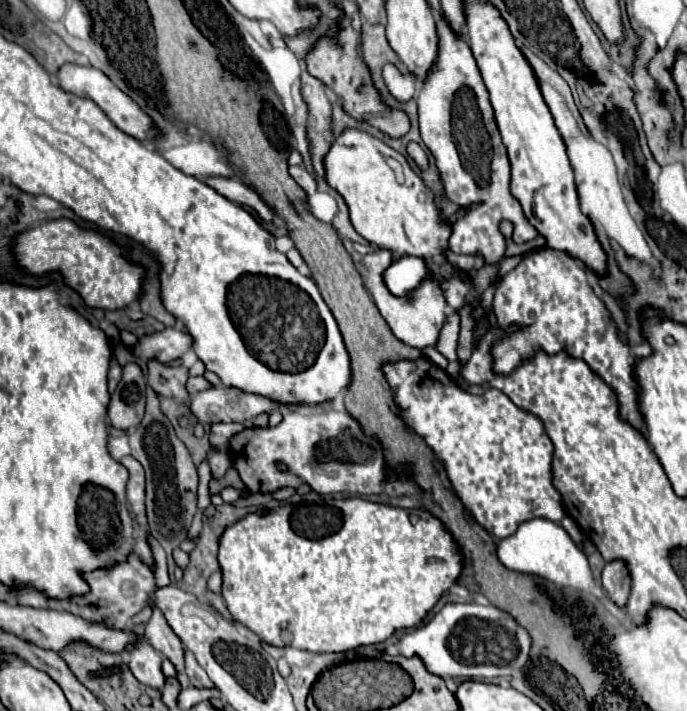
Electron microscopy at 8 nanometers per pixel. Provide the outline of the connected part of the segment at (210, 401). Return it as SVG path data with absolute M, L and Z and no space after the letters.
M208 388L190 396L190 412L198 422L244 422L252 420L262 412L282 408L280 404L260 398L256 394L242 392L238 388Z

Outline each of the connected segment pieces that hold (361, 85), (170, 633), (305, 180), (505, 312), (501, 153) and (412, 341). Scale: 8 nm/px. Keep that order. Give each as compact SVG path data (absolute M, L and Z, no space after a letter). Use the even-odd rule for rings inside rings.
M344 18L340 24L342 24L342 32L338 34L338 38L320 38L318 44L306 56L306 64L308 64L310 74L320 78L334 94L344 98L344 110L352 118L364 120L368 126L372 126L392 138L404 136L410 128L408 116L402 110L392 110L382 104L380 94L376 92L376 88L372 84L370 72L358 52L358 36L350 24L350 18Z
M154 606L152 608L152 618L150 622L146 624L146 640L158 650L162 652L164 656L168 656L174 666L178 668L178 680L182 684L182 688L188 686L188 678L184 674L184 660L178 658L178 652L184 652L182 648L178 648L178 642L180 638L174 634L174 630L170 628L170 624L166 622L164 614Z
M300 164L300 166L290 166L290 174L292 174L292 178L308 192L308 194L314 194L316 192L316 180L308 174L308 170Z
M558 252L558 256L542 258L542 262L520 262L516 270L510 270L502 278L492 308L498 326L522 326L506 338L500 338L492 348L494 370L498 374L510 374L524 358L536 354L536 350L548 354L568 350L568 354L586 360L588 366L616 390L620 416L634 428L642 428L644 422L638 412L636 380L632 374L636 358L630 354L628 344L620 340L610 312L594 294L586 280L586 272L576 266L574 258L566 258ZM510 274L514 274L514 278L510 278Z
M438 14L436 28L438 56L422 80L416 104L422 140L436 158L448 198L462 208L470 208L452 226L450 250L462 254L480 252L488 264L498 264L506 250L504 236L498 232L500 220L510 220L514 224L514 242L528 242L538 236L538 230L528 222L520 202L510 194L510 164L506 148L500 140L488 90L468 42L450 28L450 22L442 14Z
M378 250L374 253L367 254L364 257L364 268L368 270L366 274L366 288L370 290L382 318L388 322L392 334L402 340L404 344L408 346L414 346L418 350L426 348L426 346L434 346L436 340L438 340L438 334L440 334L440 328L444 324L444 318L446 318L446 302L444 302L444 294L440 290L440 286L432 280L424 280L416 290L412 290L410 294L406 296L394 296L386 284L384 284L384 270L392 264L392 258L388 254L388 250Z

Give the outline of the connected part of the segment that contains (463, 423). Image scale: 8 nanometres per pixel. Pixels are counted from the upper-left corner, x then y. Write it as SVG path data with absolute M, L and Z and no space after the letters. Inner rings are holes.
M426 356L384 362L382 370L402 420L442 462L456 496L486 532L508 538L526 520L562 520L562 496L552 484L552 442L536 416L514 406L496 388L488 388L482 396L462 390Z

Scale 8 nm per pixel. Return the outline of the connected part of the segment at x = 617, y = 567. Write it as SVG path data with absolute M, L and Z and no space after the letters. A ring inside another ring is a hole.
M612 560L606 564L602 572L602 584L618 606L624 606L628 602L630 572L622 560Z

